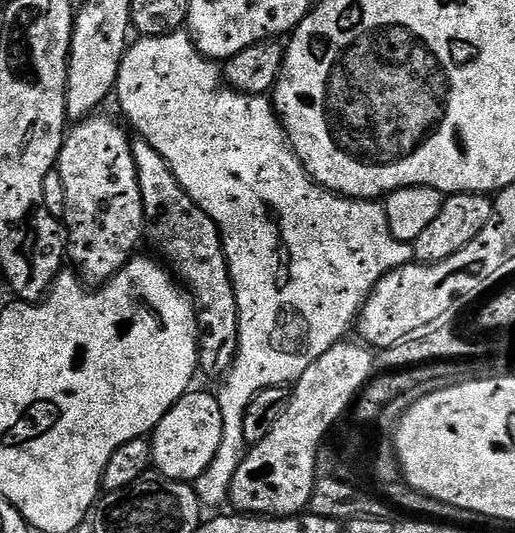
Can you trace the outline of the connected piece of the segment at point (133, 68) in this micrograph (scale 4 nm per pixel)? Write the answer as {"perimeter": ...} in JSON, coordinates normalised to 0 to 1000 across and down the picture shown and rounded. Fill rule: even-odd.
{"perimeter":[[[361,54],[340,56],[332,64],[278,68],[268,75],[272,79],[256,77],[249,84],[243,105],[235,113],[221,182],[231,184],[231,199],[239,205],[241,218],[254,227],[252,242],[256,246],[262,242],[260,250],[282,261],[317,295],[328,308],[336,330],[344,334],[344,345],[351,345],[351,353],[359,353],[359,360],[383,383],[383,390],[390,390],[390,398],[398,398],[398,405],[406,405],[406,413],[414,413],[414,420],[425,430],[445,518],[452,525],[452,548],[460,559],[464,644],[456,674],[429,711],[433,726],[421,732],[421,745],[429,758],[429,841],[421,841],[421,856],[414,856],[414,871],[406,871],[406,878],[398,878],[398,886],[390,886],[390,893],[381,897],[375,906],[379,927],[396,951],[425,949],[447,936],[452,891],[460,886],[474,852],[483,842],[472,816],[472,788],[476,765],[483,765],[491,743],[499,743],[499,735],[524,724],[571,720],[592,698],[592,690],[600,690],[600,683],[608,683],[608,675],[616,675],[631,660],[639,660],[643,649],[652,649],[656,642],[668,640],[676,632],[674,617],[680,612],[683,617],[709,563],[720,553],[728,535],[755,510],[792,497],[800,490],[802,462],[800,456],[781,454],[763,443],[751,418],[750,392],[734,377],[672,371],[650,364],[645,356],[635,356],[629,349],[617,349],[569,285],[550,235],[542,229],[542,218],[534,212],[528,186],[507,176],[470,176],[443,165],[433,152],[427,118],[398,107],[379,88],[379,79]]]}

